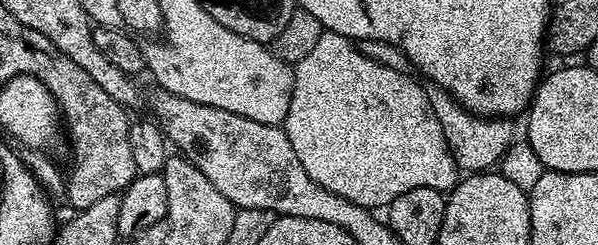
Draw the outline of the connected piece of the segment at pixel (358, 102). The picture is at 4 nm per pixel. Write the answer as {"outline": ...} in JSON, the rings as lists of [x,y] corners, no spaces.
{"outline":[[[328,32],[321,33],[318,42],[315,43],[315,48],[311,48],[311,52],[303,56],[303,60],[296,62],[292,71],[291,108],[287,108],[283,129],[287,140],[291,140],[291,148],[295,148],[295,156],[299,156],[299,164],[303,164],[303,172],[307,172],[307,176],[311,176],[315,184],[327,188],[327,192],[335,192],[335,196],[343,196],[343,200],[351,200],[355,204],[370,208],[388,207],[389,203],[395,200],[395,196],[403,196],[403,192],[411,192],[411,188],[435,188],[448,192],[457,185],[459,169],[448,148],[447,140],[444,139],[439,120],[436,119],[435,112],[431,110],[426,87],[416,77],[408,78],[410,75],[406,71],[396,71],[393,68],[387,68],[384,64],[377,64],[370,57],[365,56],[359,46],[350,39],[344,38],[341,34]]]}

